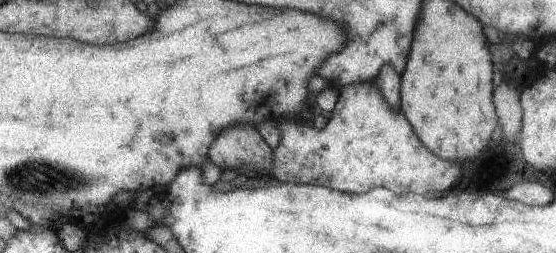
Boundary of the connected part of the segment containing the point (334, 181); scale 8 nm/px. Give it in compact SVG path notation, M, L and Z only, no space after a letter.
M375 79L359 84L341 86L335 101L332 117L320 130L313 126L301 126L289 120L281 120L279 124L279 144L272 149L273 162L269 172L273 178L282 183L305 183L321 185L349 194L363 194L371 188L383 187L398 194L427 192L443 192L459 178L459 166L453 162L443 162L435 158L427 148L417 140L406 117L399 109L393 109L381 96L379 88L375 86Z

